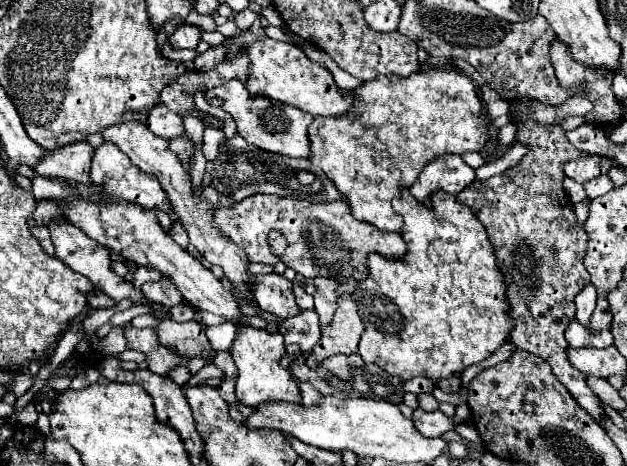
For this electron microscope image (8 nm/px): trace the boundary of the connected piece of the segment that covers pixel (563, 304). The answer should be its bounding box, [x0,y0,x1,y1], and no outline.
[457,117,607,425]

